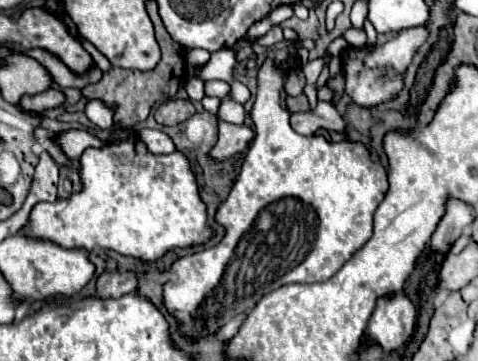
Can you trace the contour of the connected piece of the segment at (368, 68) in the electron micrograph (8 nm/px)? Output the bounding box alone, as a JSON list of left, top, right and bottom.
[342,25,430,109]

